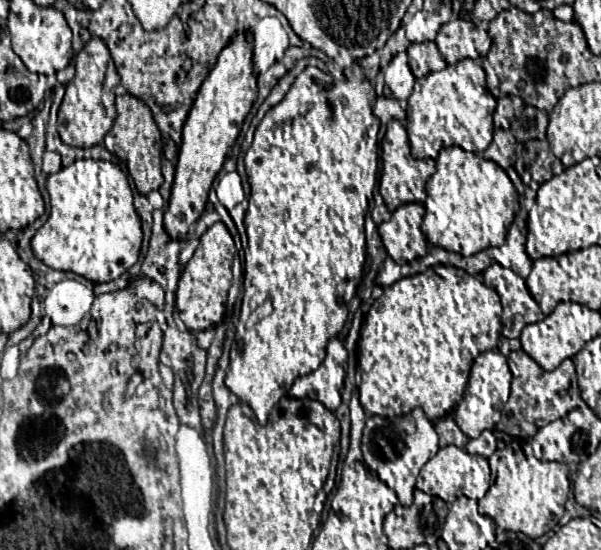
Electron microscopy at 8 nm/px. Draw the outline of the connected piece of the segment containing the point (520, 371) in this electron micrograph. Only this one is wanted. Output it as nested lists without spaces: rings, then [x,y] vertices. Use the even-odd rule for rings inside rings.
[[[517,350],[509,354],[509,368],[513,374],[511,396],[501,410],[501,420],[497,424],[499,432],[527,440],[535,436],[539,428],[557,418],[567,416],[567,412],[571,412],[581,404],[577,374],[571,360],[563,360],[559,368],[555,368],[553,372],[545,372],[531,356],[527,356],[523,350]]]

